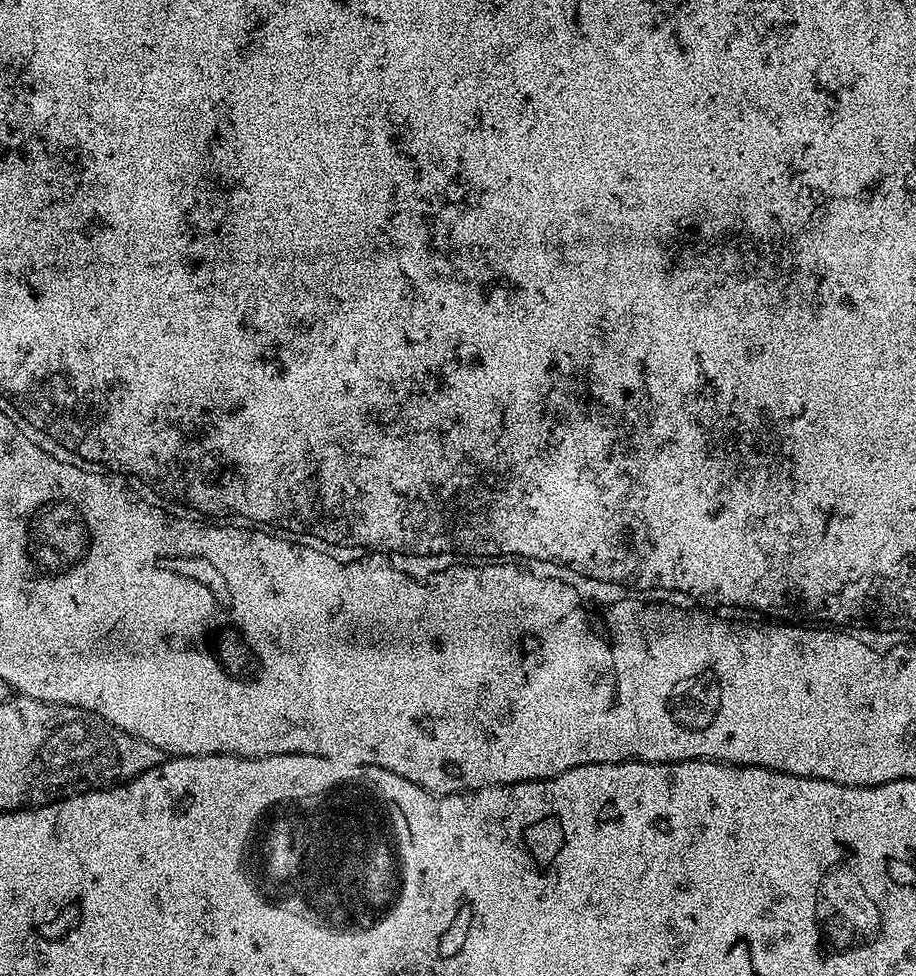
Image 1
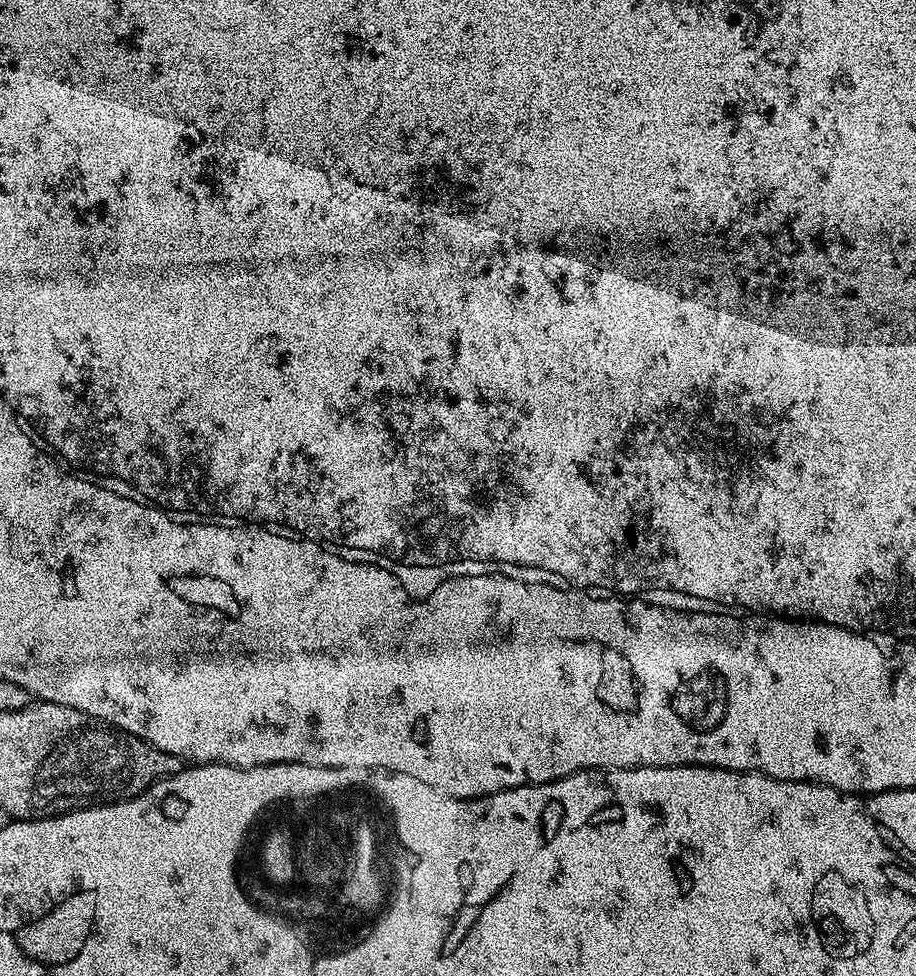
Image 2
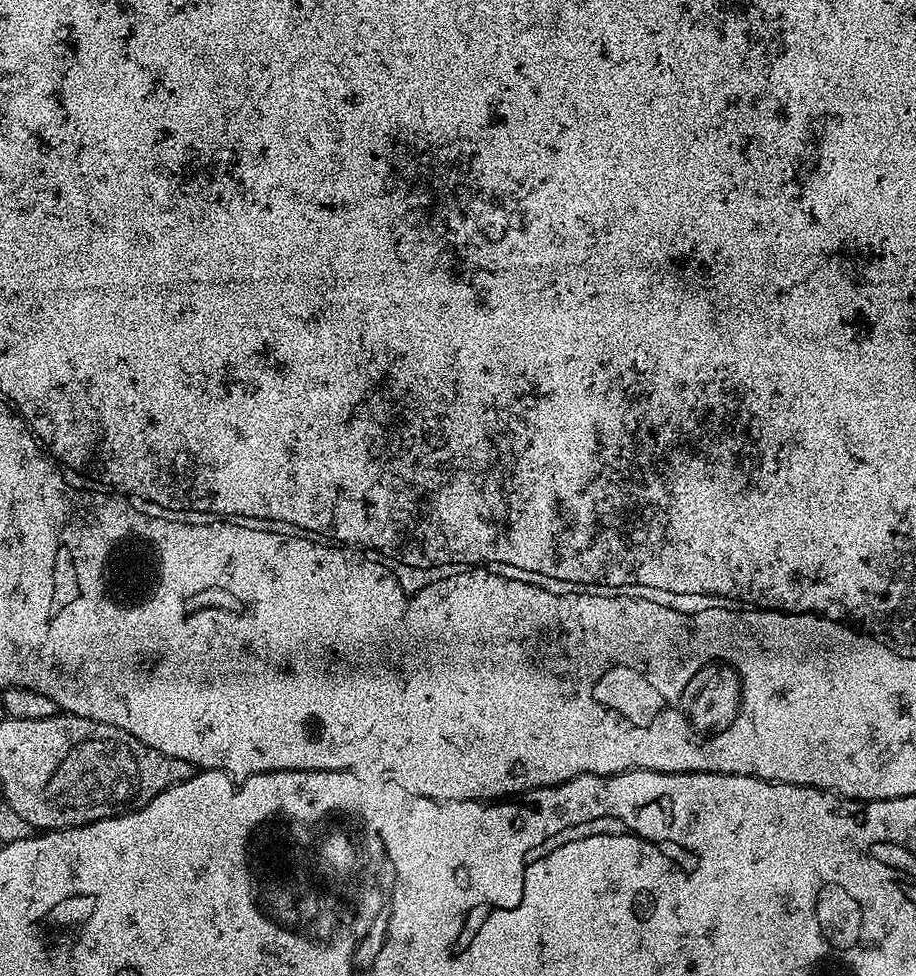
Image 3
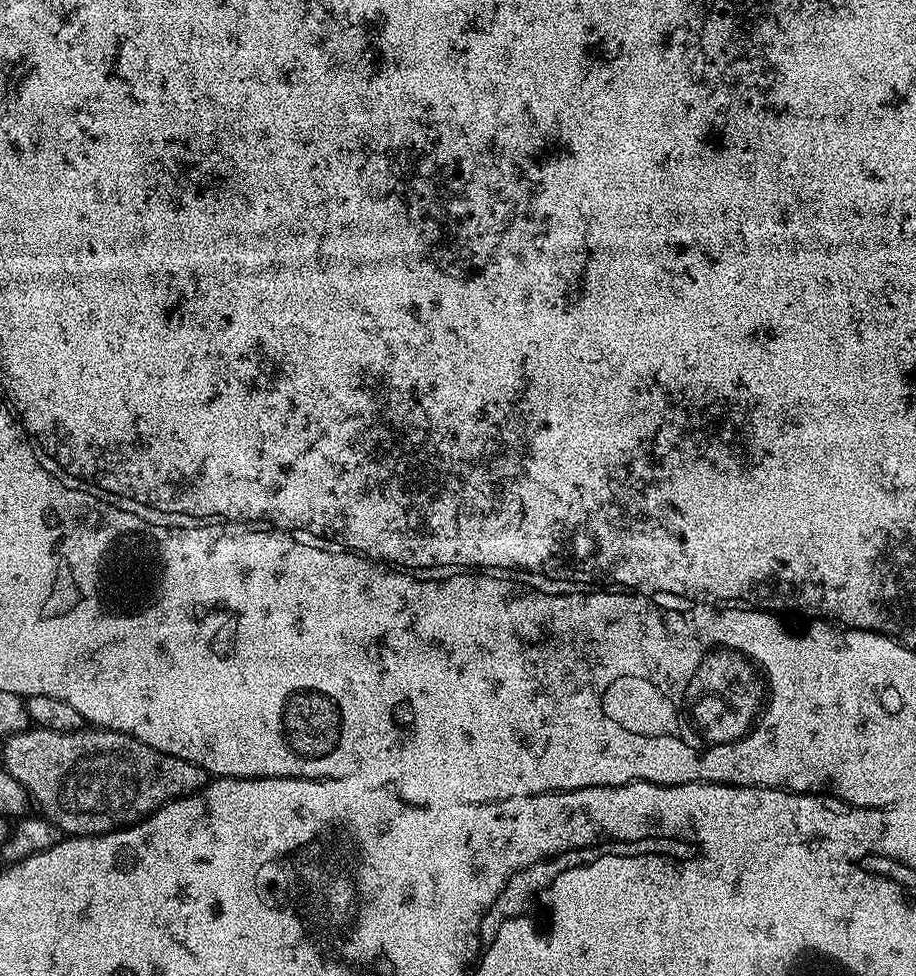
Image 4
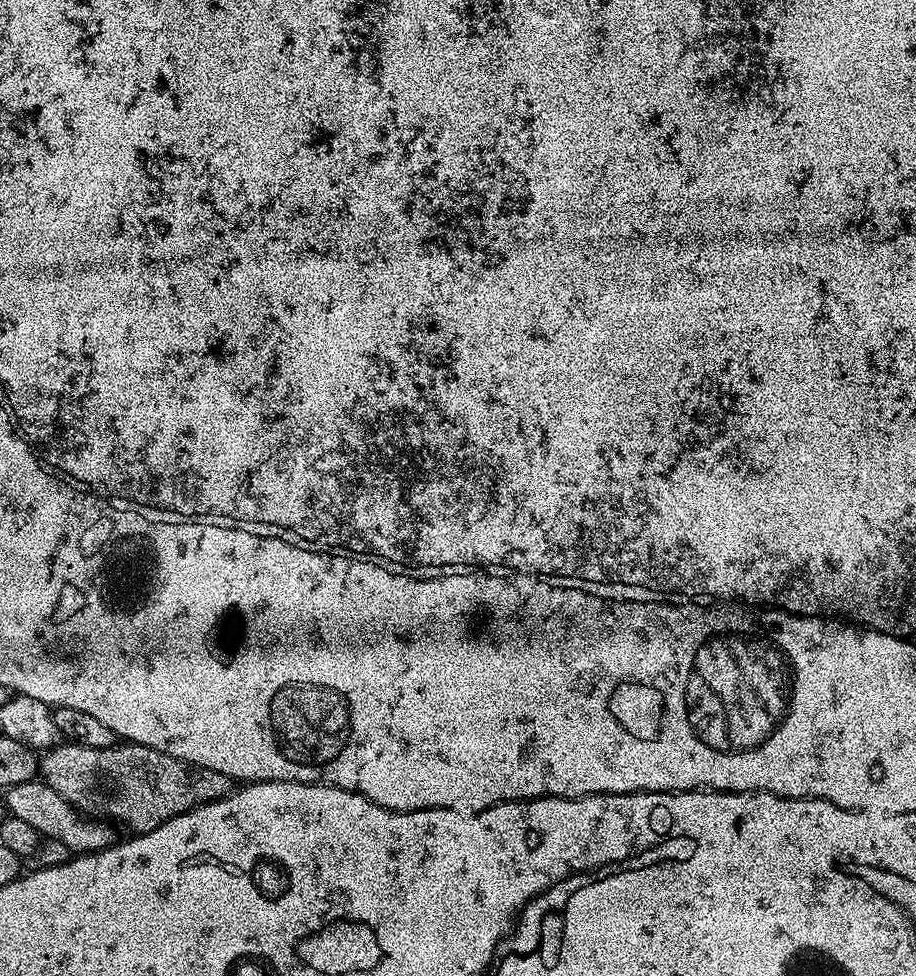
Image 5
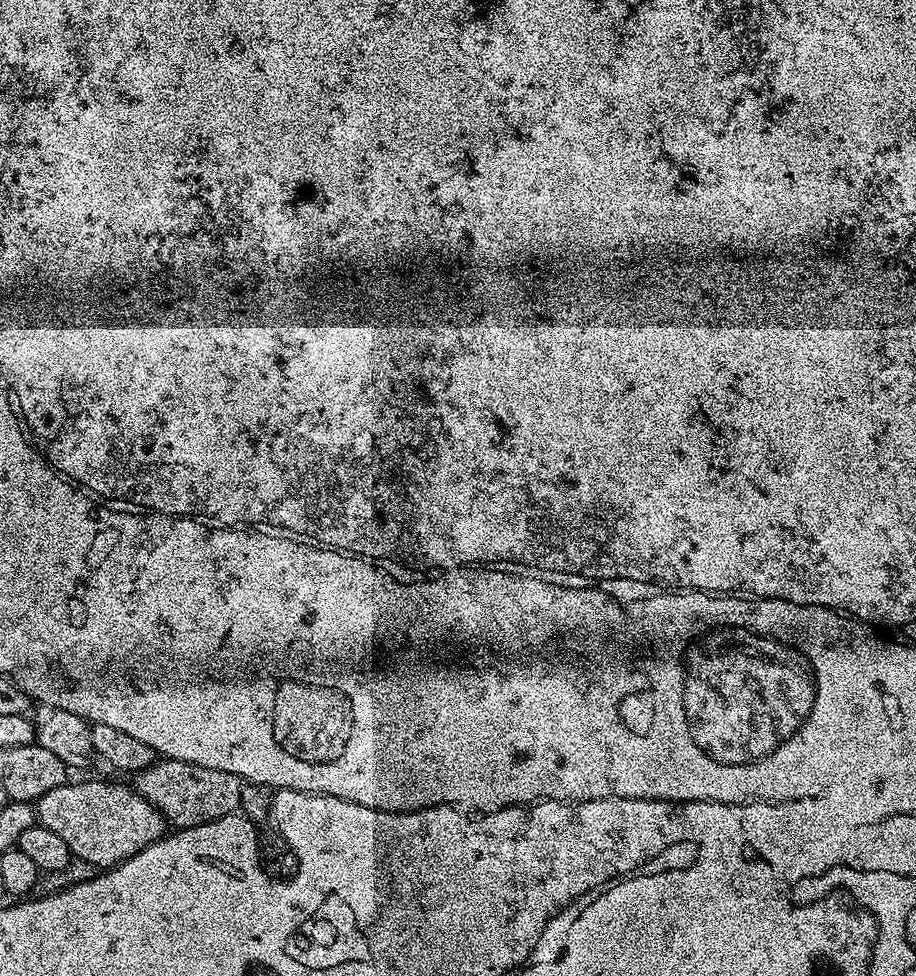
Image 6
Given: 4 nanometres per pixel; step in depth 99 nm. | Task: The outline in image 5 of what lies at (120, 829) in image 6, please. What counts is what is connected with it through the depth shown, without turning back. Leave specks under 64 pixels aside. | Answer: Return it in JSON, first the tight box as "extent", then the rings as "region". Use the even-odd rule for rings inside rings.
{"extent":[7,778,114,854],"region":[[[37,778],[30,782],[22,782],[18,786],[7,789],[8,812],[14,818],[22,818],[22,822],[34,826],[41,837],[57,840],[64,848],[69,848],[69,853],[83,854],[86,852],[101,852],[114,843],[112,836],[113,825],[100,818],[89,818],[76,811],[76,807],[62,794],[58,794],[43,779]]]}

